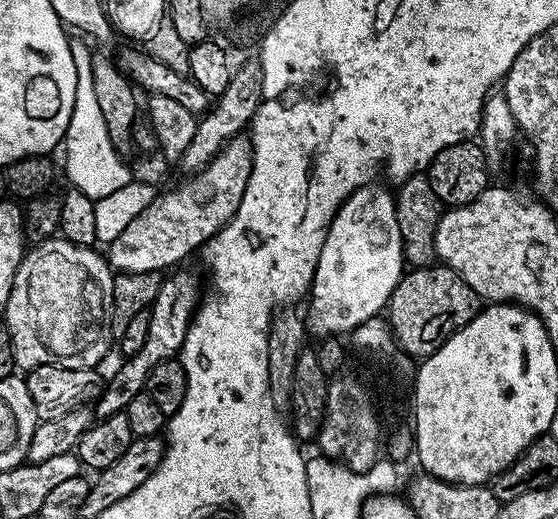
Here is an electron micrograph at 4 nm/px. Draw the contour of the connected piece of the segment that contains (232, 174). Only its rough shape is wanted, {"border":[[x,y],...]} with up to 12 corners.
{"border":[[237,135],[160,191],[106,249],[114,271],[162,273],[241,206],[253,170]]}

